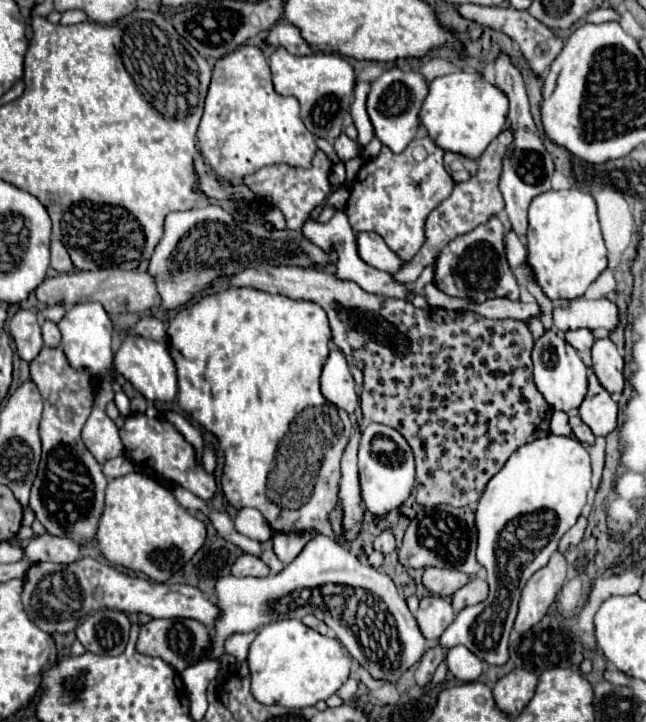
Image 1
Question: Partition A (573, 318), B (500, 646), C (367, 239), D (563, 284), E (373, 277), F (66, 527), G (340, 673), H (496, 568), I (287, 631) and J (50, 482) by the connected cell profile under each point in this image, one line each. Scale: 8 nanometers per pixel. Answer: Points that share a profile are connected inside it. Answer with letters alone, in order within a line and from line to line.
A
B H
C
D
E
F J
G I

